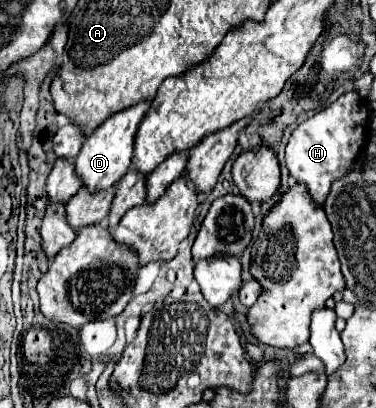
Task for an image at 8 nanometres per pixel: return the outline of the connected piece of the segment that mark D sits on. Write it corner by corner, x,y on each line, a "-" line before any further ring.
141,102
133,108
127,108
125,112
119,112
117,116
111,116
109,120
105,120
95,132
93,136
89,136
79,152
79,156
75,158
75,174
81,178
83,186
95,194
99,190
109,190
111,186
115,186
131,168
131,156
133,156
133,140
135,140
135,132
139,128
139,122
143,120
147,108
151,102

